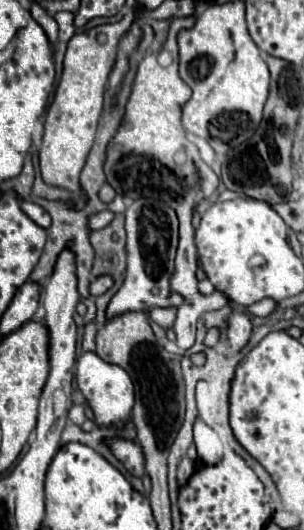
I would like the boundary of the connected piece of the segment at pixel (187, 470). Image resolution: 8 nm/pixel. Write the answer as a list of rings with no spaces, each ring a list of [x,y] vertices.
[[[183,458],[183,460],[179,462],[179,468],[177,468],[177,484],[179,484],[179,486],[185,486],[185,484],[189,482],[189,478],[193,476],[193,472],[195,472],[193,460]]]

